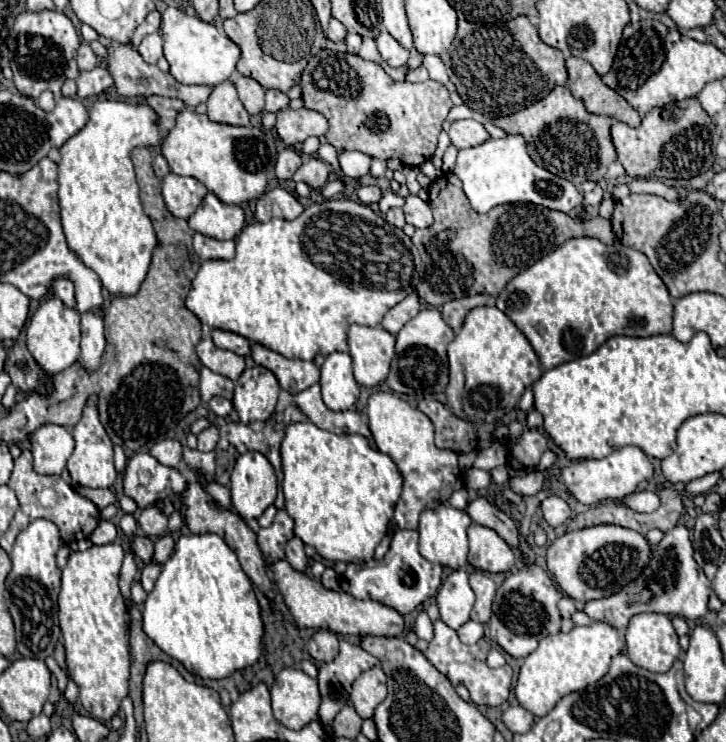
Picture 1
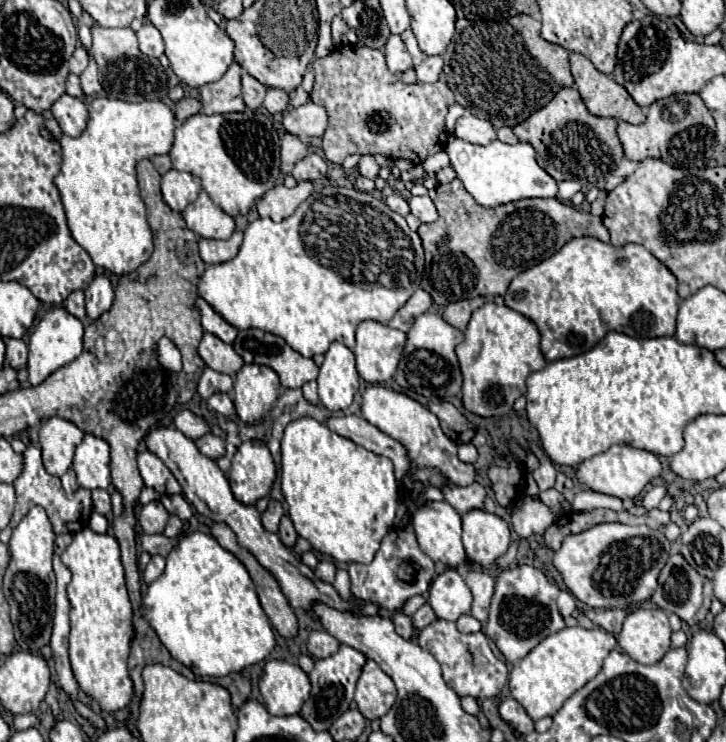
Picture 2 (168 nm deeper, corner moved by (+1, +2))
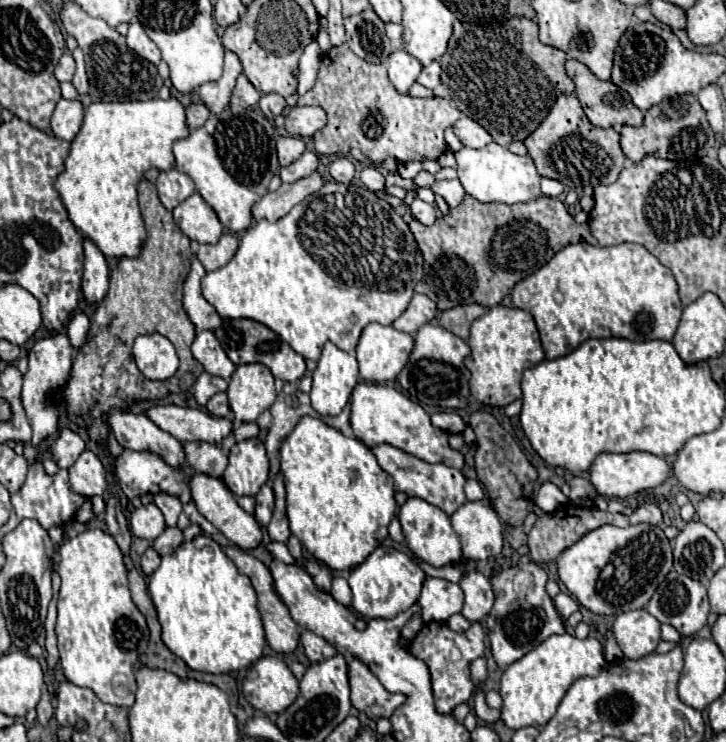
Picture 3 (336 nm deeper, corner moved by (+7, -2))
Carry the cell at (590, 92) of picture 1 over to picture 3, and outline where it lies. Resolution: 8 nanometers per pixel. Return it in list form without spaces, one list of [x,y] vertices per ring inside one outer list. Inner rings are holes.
[[[576,59],[566,61],[566,73],[574,81],[576,95],[578,95],[582,109],[592,125],[596,125],[596,127],[616,127],[616,125],[638,127],[638,125],[642,125],[644,113],[638,107],[634,107],[634,103],[630,101],[630,95],[620,91],[612,81],[600,81],[586,65],[582,65]]]

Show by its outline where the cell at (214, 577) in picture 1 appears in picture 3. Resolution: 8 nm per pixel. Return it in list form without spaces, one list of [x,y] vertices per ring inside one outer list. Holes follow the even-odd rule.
[[[198,535],[174,553],[164,555],[160,567],[150,575],[148,593],[156,607],[164,645],[190,669],[230,673],[260,659],[266,637],[252,583],[238,573],[236,565],[210,537]]]

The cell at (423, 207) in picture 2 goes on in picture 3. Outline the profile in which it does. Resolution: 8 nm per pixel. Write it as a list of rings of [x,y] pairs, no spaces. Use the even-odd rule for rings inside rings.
[[[418,197],[412,199],[412,203],[410,203],[410,213],[412,213],[422,225],[432,225],[432,223],[436,221],[436,213],[434,213],[432,205],[420,201]]]

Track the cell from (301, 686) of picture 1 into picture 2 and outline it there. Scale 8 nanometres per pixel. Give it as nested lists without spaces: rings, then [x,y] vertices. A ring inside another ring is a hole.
[[[266,661],[258,687],[262,703],[272,715],[296,715],[310,697],[308,675],[288,661]]]

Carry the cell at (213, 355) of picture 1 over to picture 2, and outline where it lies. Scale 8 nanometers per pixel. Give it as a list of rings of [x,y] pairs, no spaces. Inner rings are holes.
[[[204,333],[200,345],[198,345],[198,355],[204,359],[204,363],[218,371],[218,373],[226,373],[230,377],[236,377],[238,369],[244,365],[242,357],[238,357],[238,353],[234,351],[232,345],[224,343],[222,339],[218,339],[216,335]]]

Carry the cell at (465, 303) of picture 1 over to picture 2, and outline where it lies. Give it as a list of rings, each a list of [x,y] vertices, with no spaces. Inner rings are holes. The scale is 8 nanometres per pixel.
[[[474,297],[474,299],[462,299],[462,301],[456,301],[456,303],[450,303],[446,305],[442,317],[456,329],[460,331],[466,331],[466,325],[470,321],[470,315],[472,311],[476,311],[478,307],[482,307],[486,303],[486,297]]]

